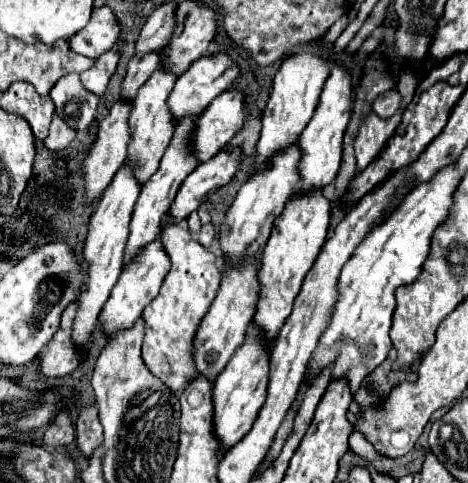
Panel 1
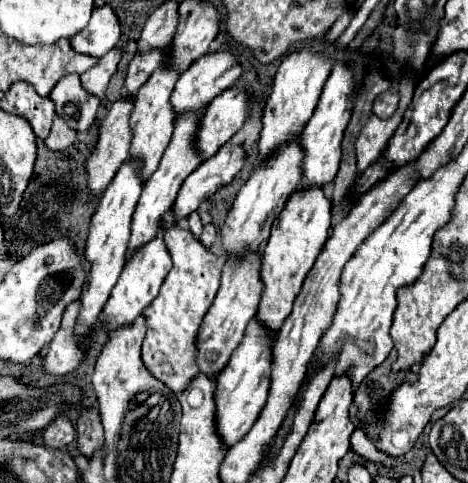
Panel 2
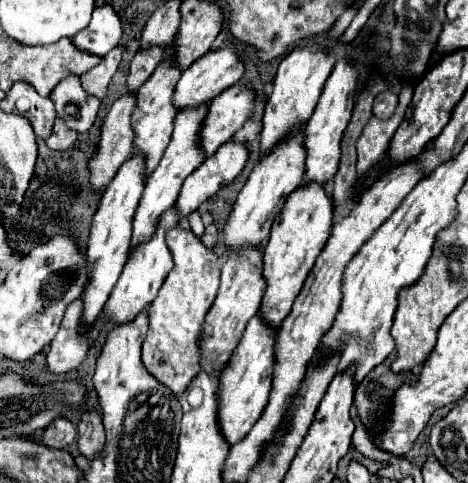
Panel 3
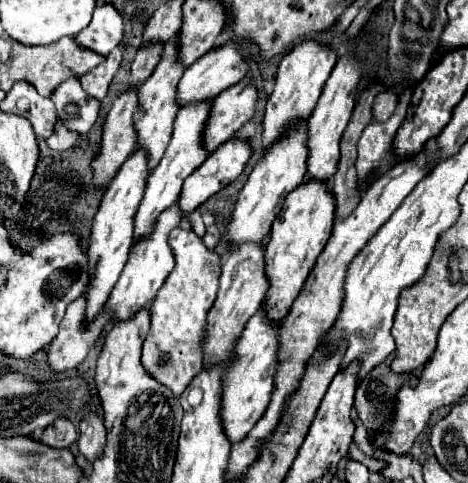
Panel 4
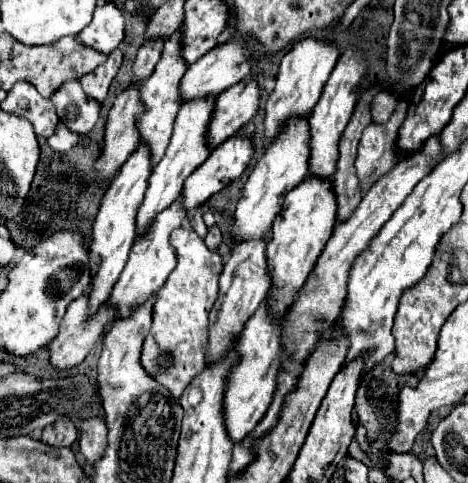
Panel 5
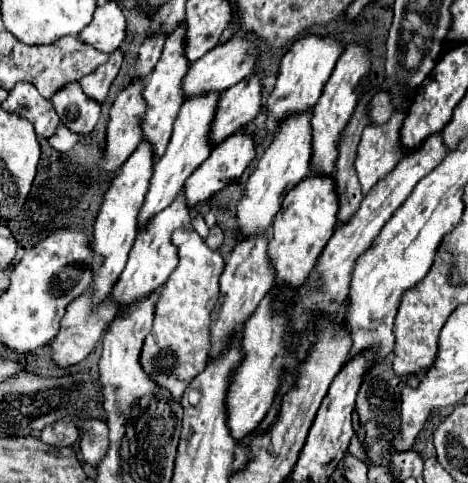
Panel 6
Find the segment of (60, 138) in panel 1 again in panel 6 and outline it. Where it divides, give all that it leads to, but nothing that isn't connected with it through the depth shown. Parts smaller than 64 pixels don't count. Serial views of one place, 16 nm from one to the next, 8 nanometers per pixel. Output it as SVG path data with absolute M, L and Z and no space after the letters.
M60 124L60 126L56 128L56 132L54 132L54 136L48 138L48 142L50 142L50 146L52 146L54 150L58 150L58 152L68 152L68 150L78 142L78 134L70 132L68 128L64 128L64 124Z

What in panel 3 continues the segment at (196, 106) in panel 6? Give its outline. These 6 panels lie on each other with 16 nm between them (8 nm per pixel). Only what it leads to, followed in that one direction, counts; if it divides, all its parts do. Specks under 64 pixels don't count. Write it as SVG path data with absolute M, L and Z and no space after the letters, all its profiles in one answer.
M202 104L200 108L184 108L184 112L178 112L178 116L174 120L172 140L170 140L158 168L148 176L142 200L140 200L138 210L134 214L132 246L140 244L140 242L146 242L148 236L154 234L158 216L176 202L176 196L180 194L180 188L182 188L182 180L188 176L188 172L194 172L202 164L204 150L200 148L200 124L204 124L206 114L208 114L208 104Z

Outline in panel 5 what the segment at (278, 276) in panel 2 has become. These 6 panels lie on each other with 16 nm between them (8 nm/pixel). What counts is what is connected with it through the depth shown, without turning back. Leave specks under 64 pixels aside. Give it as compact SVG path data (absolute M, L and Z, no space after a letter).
M308 176L302 180L288 196L284 198L282 210L278 212L272 224L272 240L268 242L268 266L272 270L272 288L270 288L270 308L272 312L284 314L294 302L298 290L304 286L308 274L312 272L320 252L330 240L336 224L336 194L330 178Z

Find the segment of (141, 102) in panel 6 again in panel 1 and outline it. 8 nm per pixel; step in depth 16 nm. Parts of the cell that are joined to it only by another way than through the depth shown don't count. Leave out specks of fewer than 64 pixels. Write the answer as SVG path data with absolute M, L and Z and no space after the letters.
M118 100L110 108L110 114L98 126L98 140L90 148L90 154L86 156L84 166L82 166L84 178L86 178L86 202L94 202L96 198L102 196L102 192L112 182L114 174L118 172L118 168L124 164L124 160L128 156L128 140L132 138L130 132L128 132L130 110L132 110L132 102L124 104L124 100Z

